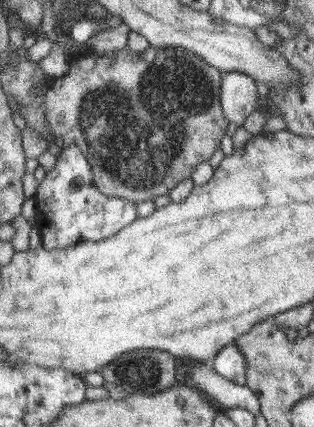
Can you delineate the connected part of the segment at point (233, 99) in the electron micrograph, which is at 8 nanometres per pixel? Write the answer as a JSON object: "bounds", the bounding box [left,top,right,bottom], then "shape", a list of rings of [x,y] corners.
{"bounds":[220,71,260,127],"shape":[[[236,71],[221,76],[220,104],[223,115],[238,127],[260,106],[254,81],[251,76]]]}

